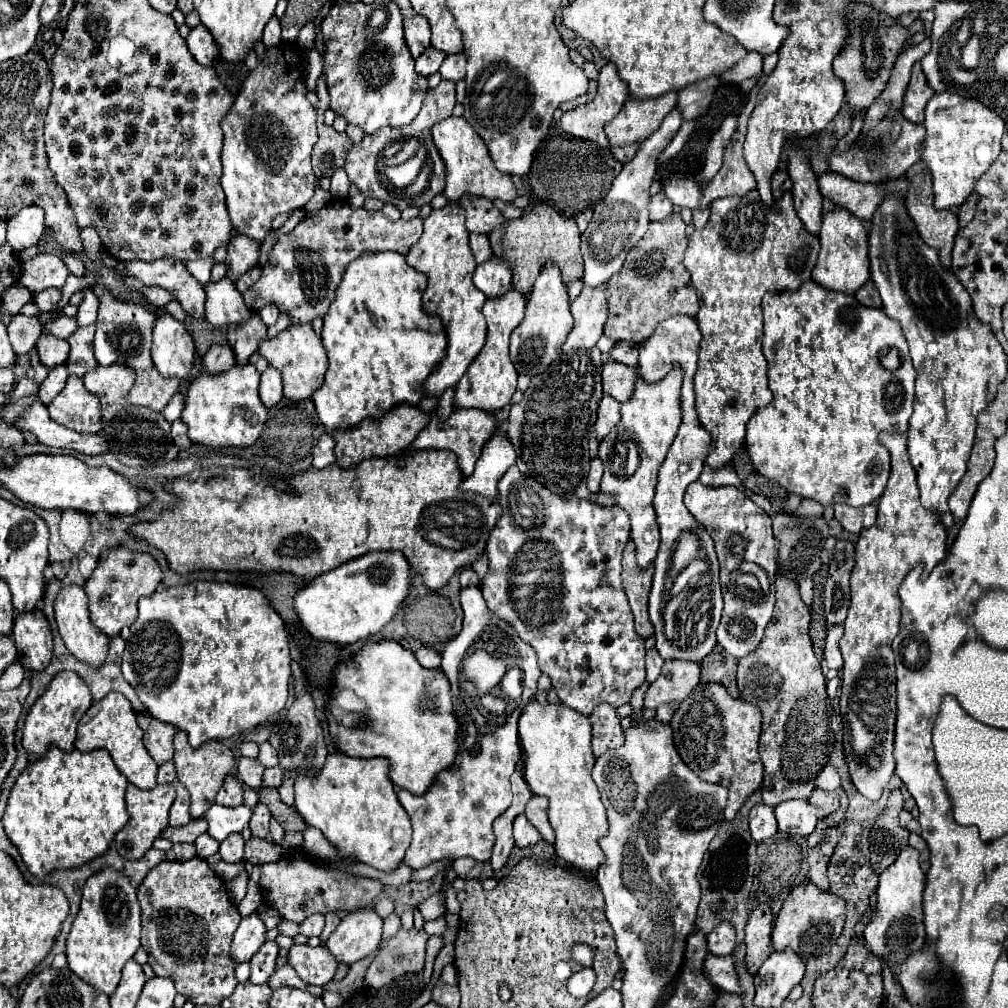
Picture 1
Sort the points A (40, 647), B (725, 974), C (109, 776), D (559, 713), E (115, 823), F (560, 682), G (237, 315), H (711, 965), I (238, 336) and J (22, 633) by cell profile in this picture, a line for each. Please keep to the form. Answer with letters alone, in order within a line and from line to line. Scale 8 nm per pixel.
A J
B H
C E
D
F
G
I

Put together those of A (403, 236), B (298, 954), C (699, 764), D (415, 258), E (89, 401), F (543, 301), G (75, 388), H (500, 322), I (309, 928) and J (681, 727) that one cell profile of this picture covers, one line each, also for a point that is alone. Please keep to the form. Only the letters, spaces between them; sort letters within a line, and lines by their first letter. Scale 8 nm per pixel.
A
B
C J
D
E G
F
H
I

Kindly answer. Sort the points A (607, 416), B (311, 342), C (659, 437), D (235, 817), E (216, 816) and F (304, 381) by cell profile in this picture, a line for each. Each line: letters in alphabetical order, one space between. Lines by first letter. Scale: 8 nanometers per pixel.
A
B F
C
D E

